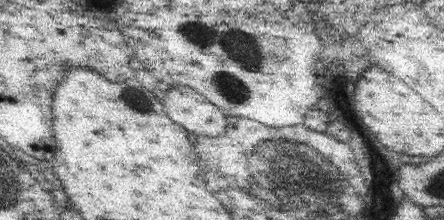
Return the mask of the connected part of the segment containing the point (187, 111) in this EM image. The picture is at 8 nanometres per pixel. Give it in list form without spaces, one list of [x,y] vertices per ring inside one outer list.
[[[166,87],[158,89],[156,96],[168,118],[176,124],[182,124],[188,132],[210,138],[226,132],[228,114],[220,112],[203,94],[190,88]]]

